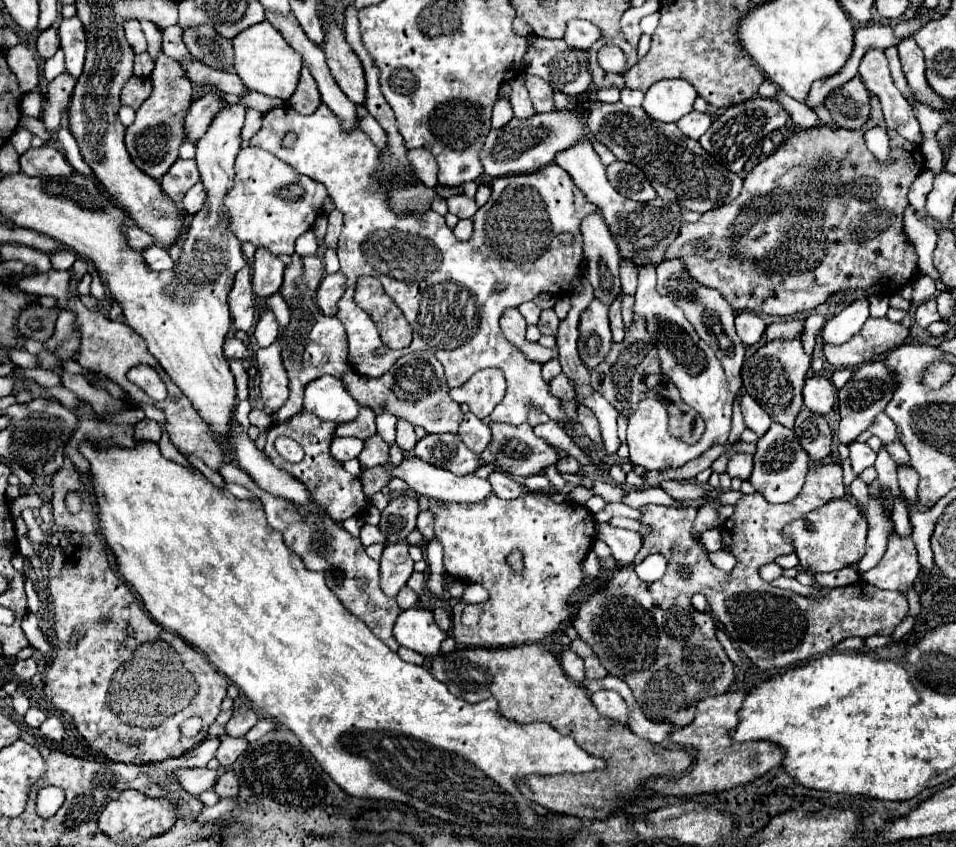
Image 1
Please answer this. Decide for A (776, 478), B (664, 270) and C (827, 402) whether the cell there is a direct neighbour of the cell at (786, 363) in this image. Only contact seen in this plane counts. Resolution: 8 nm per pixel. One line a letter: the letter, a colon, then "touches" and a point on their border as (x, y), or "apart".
A: touches (783, 425)
B: touches (741, 371)
C: touches (801, 390)

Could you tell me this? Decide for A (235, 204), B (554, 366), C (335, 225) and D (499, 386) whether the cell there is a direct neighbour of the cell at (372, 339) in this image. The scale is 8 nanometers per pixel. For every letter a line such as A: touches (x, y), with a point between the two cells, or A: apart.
A: touches (292, 167)
B: touches (542, 376)
C: touches (342, 226)
D: touches (486, 368)

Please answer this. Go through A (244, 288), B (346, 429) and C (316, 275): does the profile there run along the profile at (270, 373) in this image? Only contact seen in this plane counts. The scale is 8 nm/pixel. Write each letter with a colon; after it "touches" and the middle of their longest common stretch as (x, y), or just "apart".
A: apart
B: apart
C: apart

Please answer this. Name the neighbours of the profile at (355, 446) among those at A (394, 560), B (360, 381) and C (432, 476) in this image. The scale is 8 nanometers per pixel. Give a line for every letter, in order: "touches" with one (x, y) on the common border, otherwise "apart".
A: apart
B: apart
C: apart

